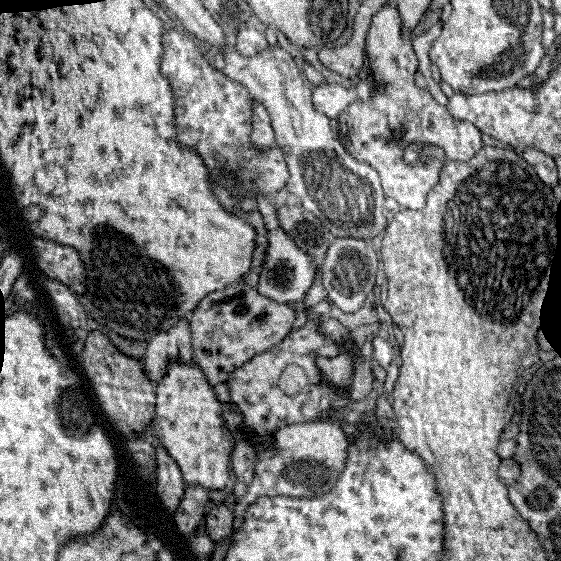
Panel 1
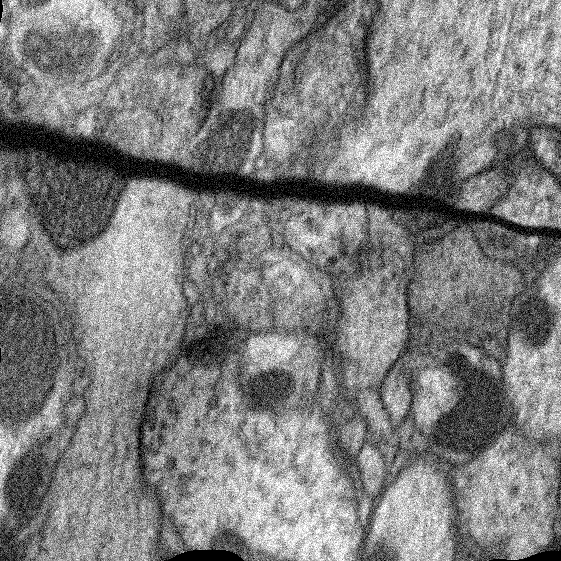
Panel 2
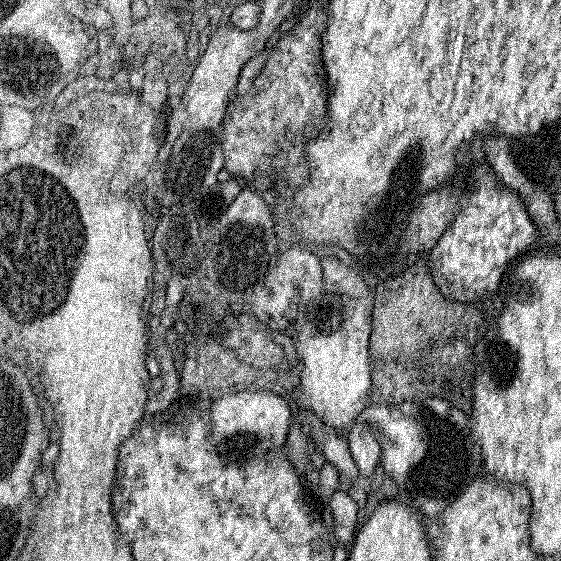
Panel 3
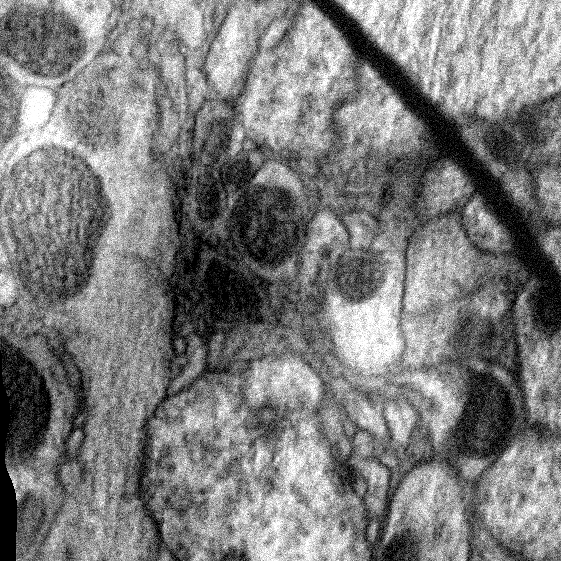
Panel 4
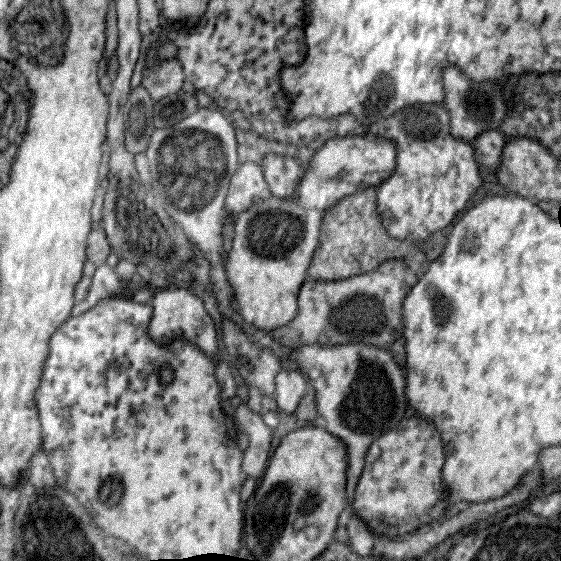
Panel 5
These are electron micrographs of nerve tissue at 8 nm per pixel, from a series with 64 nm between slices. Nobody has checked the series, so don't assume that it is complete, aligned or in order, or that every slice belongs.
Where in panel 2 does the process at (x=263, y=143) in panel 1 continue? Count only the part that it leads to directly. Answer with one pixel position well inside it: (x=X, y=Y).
(x=286, y=71)

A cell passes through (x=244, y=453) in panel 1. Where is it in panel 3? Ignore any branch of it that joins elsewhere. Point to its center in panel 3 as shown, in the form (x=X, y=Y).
(x=294, y=449)

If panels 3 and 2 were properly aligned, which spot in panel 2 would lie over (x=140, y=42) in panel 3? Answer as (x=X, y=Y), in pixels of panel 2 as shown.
(x=186, y=13)

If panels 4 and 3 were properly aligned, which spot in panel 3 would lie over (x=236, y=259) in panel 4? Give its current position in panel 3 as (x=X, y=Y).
(x=207, y=289)

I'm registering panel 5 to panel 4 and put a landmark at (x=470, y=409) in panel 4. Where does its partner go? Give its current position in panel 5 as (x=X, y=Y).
(x=355, y=388)

